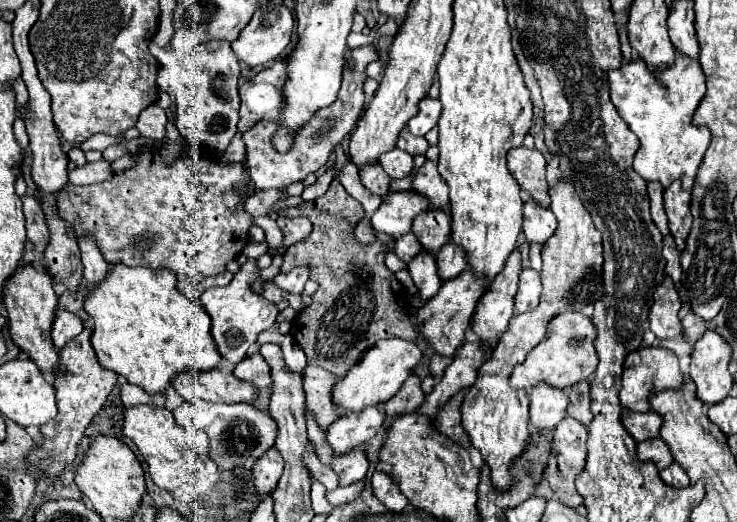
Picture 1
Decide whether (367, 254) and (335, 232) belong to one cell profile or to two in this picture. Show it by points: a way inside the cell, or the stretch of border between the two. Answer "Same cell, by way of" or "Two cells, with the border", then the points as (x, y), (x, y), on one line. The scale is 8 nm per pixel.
Same cell, by way of (349, 252)

